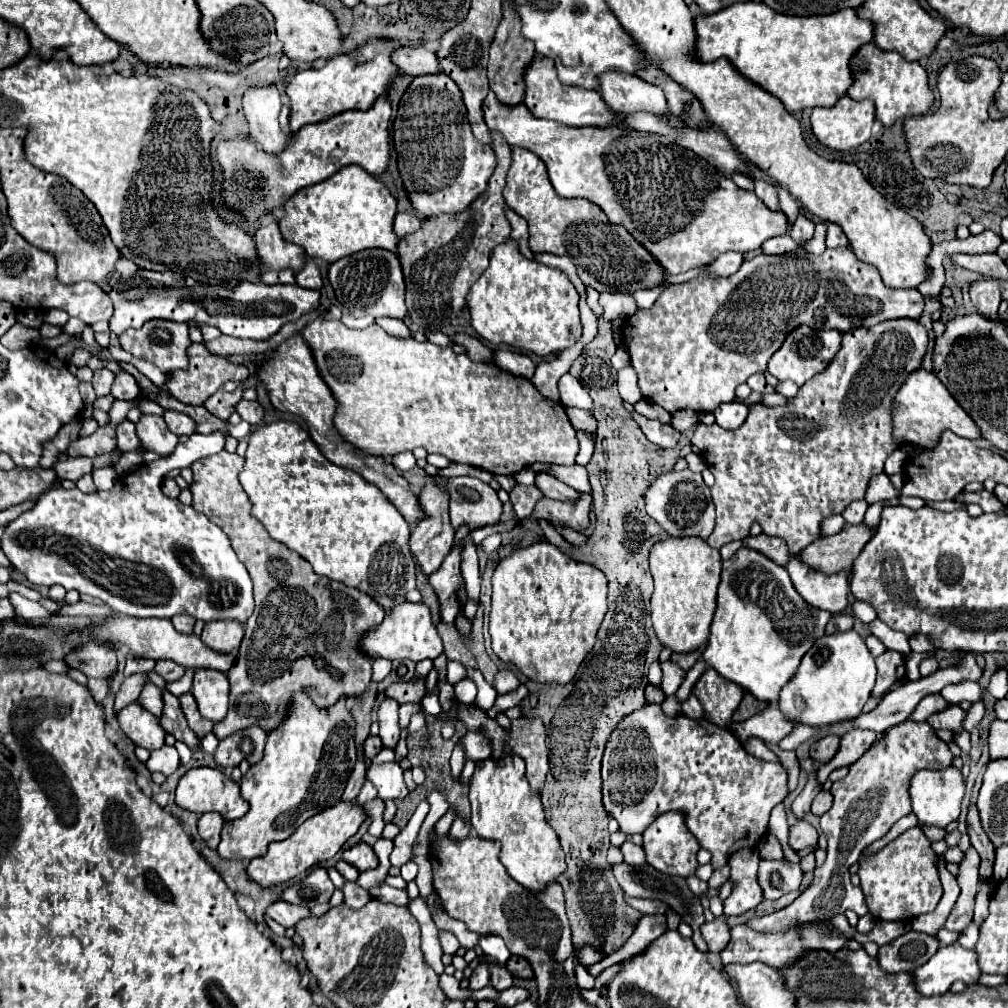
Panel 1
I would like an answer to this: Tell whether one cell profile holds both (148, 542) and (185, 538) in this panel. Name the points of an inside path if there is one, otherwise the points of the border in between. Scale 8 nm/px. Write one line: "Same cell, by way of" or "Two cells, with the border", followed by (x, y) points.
Same cell, by way of (164, 530)

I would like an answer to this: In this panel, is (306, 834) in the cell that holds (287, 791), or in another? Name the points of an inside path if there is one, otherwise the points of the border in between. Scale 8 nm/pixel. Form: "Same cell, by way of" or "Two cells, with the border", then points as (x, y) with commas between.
Two cells, with the border (268, 846), (269, 843), (288, 839), (299, 828), (299, 825), (302, 825), (307, 819), (336, 804)

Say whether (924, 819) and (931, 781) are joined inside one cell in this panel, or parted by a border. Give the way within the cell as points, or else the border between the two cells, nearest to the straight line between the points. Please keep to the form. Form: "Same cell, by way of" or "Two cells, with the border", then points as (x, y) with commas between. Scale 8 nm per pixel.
Same cell, by way of (921, 808)

